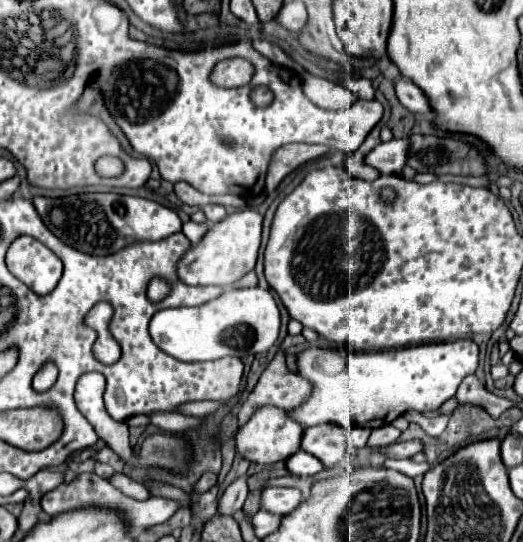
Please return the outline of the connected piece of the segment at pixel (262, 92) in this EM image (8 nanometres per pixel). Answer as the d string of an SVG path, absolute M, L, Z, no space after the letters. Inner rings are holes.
M257 87L252 90L251 99L257 106L267 106L273 100L273 93L267 87Z

